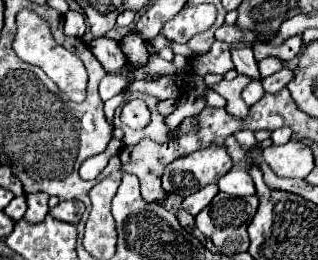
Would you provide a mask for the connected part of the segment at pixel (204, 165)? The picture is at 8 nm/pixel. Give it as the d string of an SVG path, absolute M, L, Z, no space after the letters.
M210 144L184 158L174 160L162 174L162 186L166 192L178 192L186 188L186 196L198 192L206 184L216 184L232 168L232 158L226 146Z

